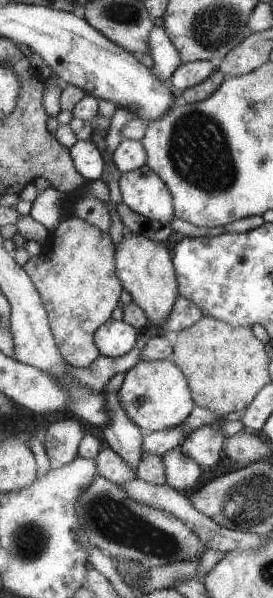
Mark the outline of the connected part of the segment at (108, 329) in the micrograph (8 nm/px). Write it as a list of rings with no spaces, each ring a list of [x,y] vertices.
[[[109,319],[96,332],[96,343],[102,355],[123,357],[136,344],[137,329],[124,320]]]

